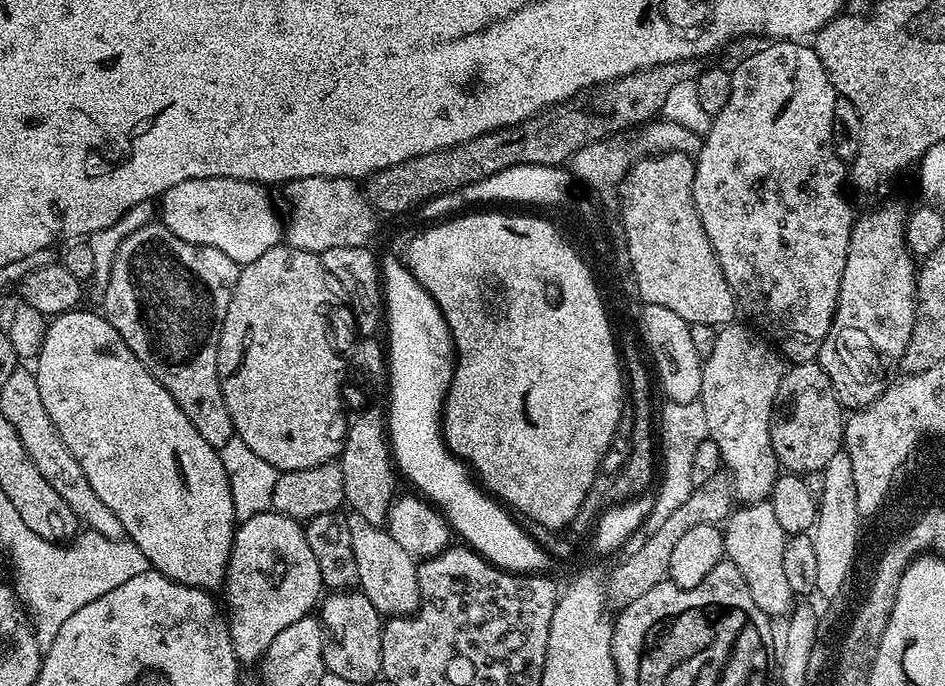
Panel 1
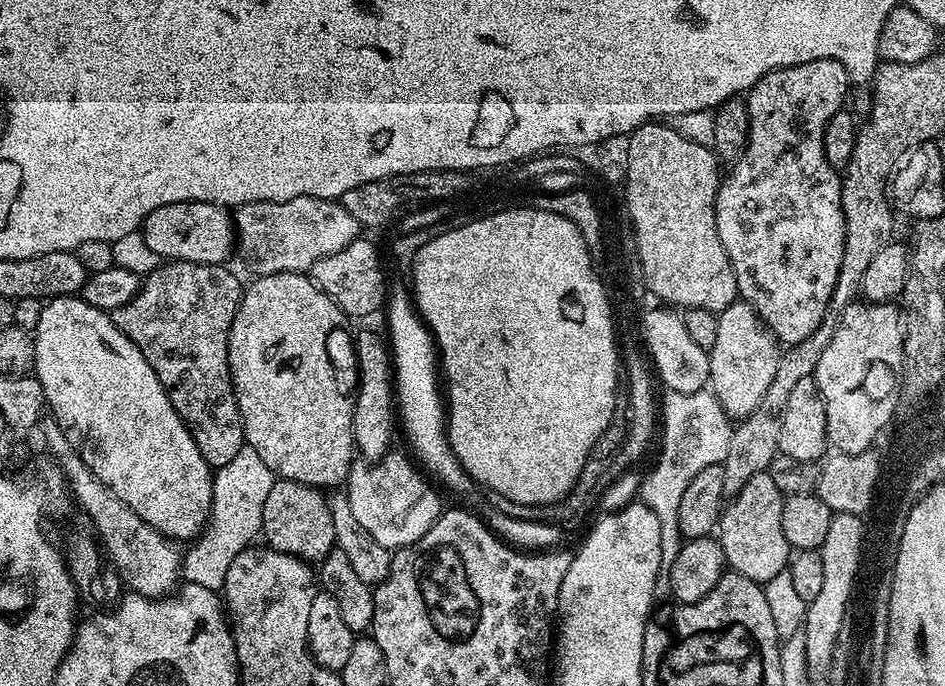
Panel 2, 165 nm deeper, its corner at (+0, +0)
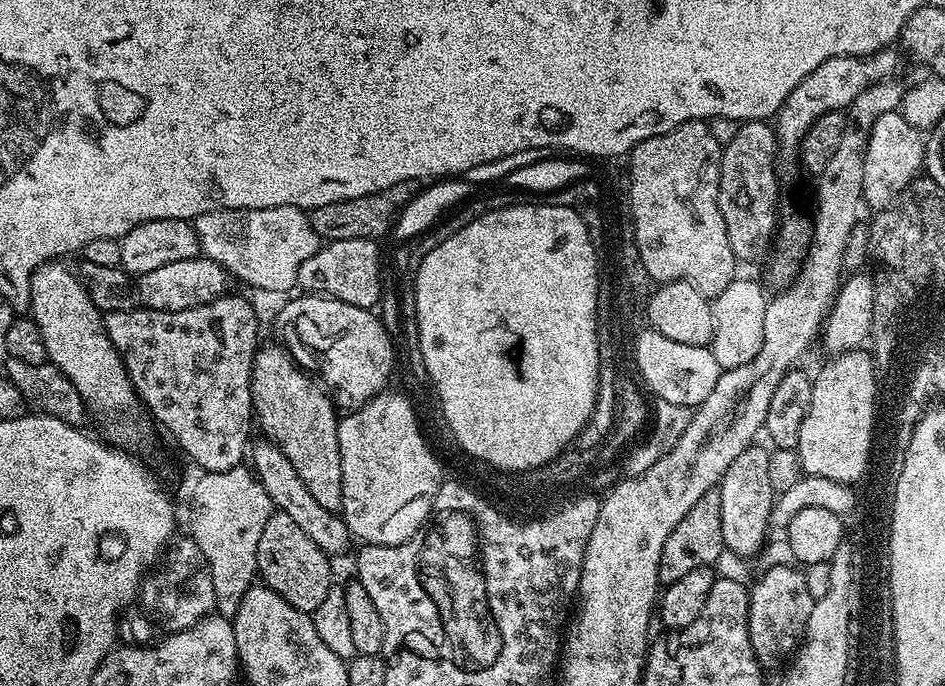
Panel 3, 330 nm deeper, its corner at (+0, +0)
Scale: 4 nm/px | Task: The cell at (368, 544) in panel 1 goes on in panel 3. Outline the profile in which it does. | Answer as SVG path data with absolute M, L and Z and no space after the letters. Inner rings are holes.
M267 438L261 439L261 444L253 443L250 448L250 468L272 499L273 509L290 514L290 519L313 540L314 546L318 546L332 558L337 558L347 550L350 533L344 525L343 515L325 510L317 502L314 494L306 490L306 482L298 478L298 470L290 466L290 460L278 450L276 444L271 444Z

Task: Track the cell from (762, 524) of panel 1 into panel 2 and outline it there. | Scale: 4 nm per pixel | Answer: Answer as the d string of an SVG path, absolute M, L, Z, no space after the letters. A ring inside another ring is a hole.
M768 471L759 472L731 497L732 505L723 509L718 521L718 539L727 567L761 586L767 585L767 580L774 579L779 572L781 575L788 567L790 549L786 534L782 534L784 498Z

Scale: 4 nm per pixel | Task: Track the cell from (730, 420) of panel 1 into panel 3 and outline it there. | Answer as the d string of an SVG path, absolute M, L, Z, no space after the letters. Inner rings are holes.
M737 278L712 300L712 317L714 318L714 338L710 345L718 366L723 370L742 366L762 350L762 325L766 322L766 306L769 297L764 296L765 285L756 280Z

